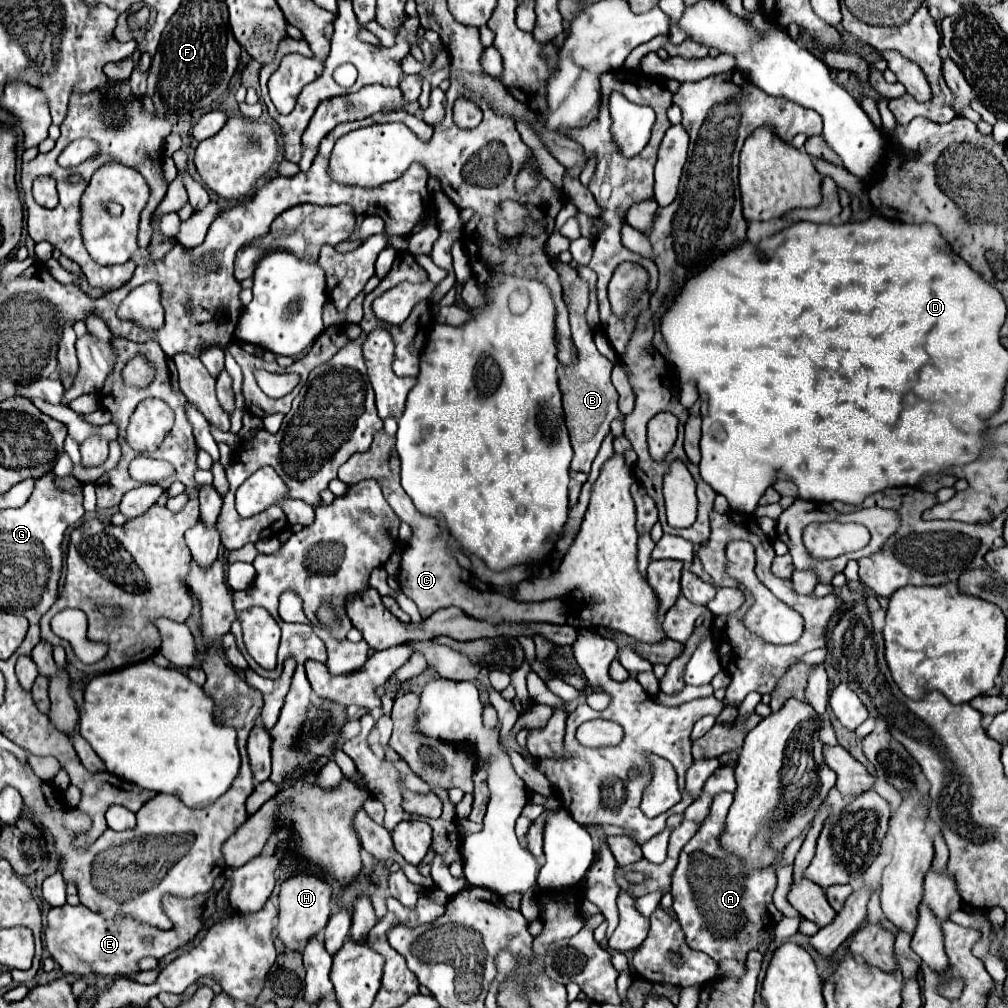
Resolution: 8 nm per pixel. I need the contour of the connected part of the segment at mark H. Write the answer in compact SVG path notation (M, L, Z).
M300 873L290 877L282 883L280 889L280 913L278 913L278 925L276 935L282 941L282 945L290 951L302 951L304 945L314 937L320 935L320 931L326 927L330 919L330 885L310 873Z

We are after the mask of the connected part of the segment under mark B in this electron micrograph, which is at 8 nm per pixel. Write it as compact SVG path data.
M566 263L556 265L556 273L560 277L564 295L568 297L568 311L570 311L570 331L572 343L576 347L576 363L572 367L560 367L560 391L562 391L562 405L566 413L566 427L570 431L570 441L574 447L574 461L572 471L590 473L590 465L604 441L610 433L610 423L614 419L622 419L624 415L618 411L618 393L610 383L612 363L602 357L594 345L594 333L586 323L586 307L588 307L588 283L578 275L578 271Z

